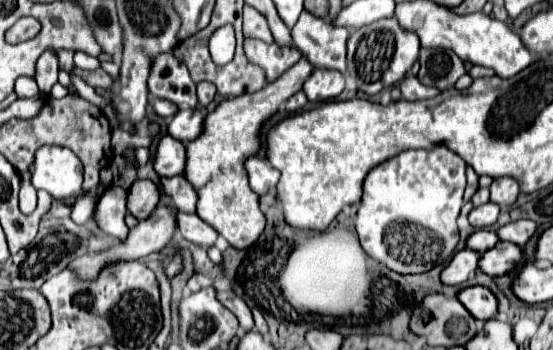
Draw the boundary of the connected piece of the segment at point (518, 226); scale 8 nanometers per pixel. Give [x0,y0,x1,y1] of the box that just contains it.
[496,219,536,245]

